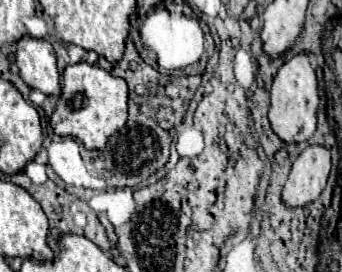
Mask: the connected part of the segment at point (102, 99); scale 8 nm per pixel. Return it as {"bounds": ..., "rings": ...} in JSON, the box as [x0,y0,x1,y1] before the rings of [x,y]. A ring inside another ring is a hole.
{"bounds":[52,61,128,149],"rings":[[[86,61],[68,65],[64,69],[64,87],[56,111],[52,115],[52,127],[58,135],[78,137],[86,149],[104,149],[108,137],[126,125],[128,117],[128,87],[120,77],[110,75],[102,67],[88,65]]]}

